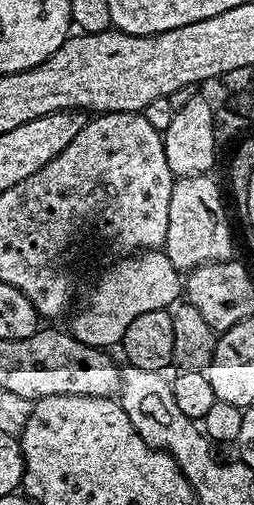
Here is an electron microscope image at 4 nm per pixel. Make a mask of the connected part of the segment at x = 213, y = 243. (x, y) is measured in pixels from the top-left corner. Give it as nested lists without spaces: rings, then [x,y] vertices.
[[[213,175],[179,176],[172,186],[172,202],[168,202],[168,234],[164,251],[172,266],[179,270],[193,270],[205,264],[231,259],[234,236],[226,217],[226,204]]]

